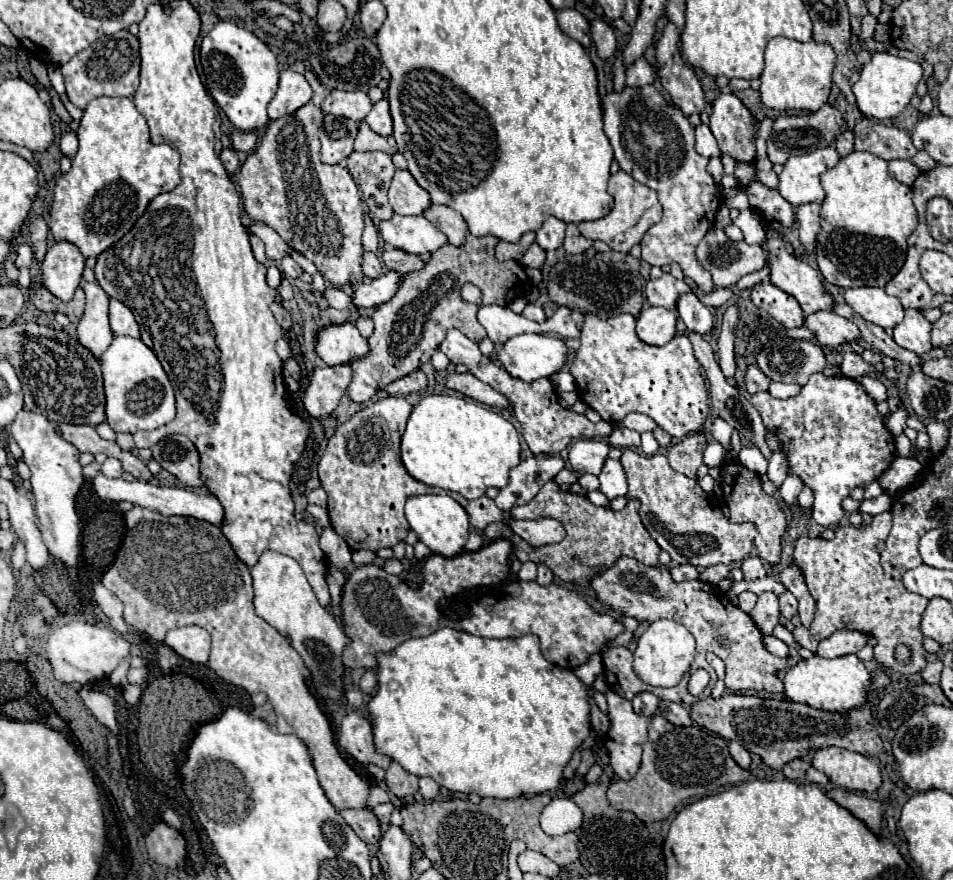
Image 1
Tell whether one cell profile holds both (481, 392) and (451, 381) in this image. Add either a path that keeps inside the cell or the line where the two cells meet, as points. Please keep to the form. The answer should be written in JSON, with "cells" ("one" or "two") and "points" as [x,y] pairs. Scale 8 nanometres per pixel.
{"cells":"one","points":[[471,385]]}

